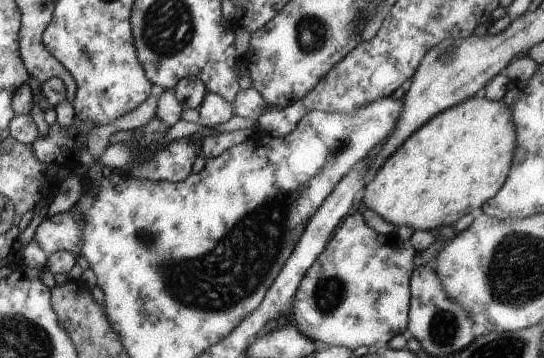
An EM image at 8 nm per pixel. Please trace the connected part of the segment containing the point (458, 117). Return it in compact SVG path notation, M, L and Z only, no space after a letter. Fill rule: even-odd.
M472 97L469 100L464 101L462 104L436 115L430 122L425 124L420 130L416 131L412 137L409 137L396 153L390 155L390 157L386 159L384 165L382 165L382 167L380 167L375 173L375 177L364 187L361 202L368 207L367 209L371 209L374 213L378 213L384 221L392 223L396 228L406 225L406 227L414 229L414 232L421 230L430 232L434 231L434 229L438 229L438 227L453 226L453 223L458 221L458 219L469 213L472 214L476 209L480 209L480 207L483 207L489 202L494 195L499 194L504 183L507 182L508 175L511 173L511 168L513 167L512 163L515 158L518 144L518 139L516 139L516 123L512 116L511 107L506 105L503 100L492 101L486 97Z

